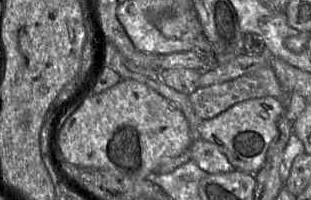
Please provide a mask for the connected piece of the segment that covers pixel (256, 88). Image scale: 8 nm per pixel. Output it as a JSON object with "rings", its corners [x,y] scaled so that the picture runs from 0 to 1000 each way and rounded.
{"rings":[[[868,330],[740,405],[640,435],[605,475],[624,560],[650,600],[678,595],[788,500],[862,480],[897,490],[913,520],[913,455]]]}

